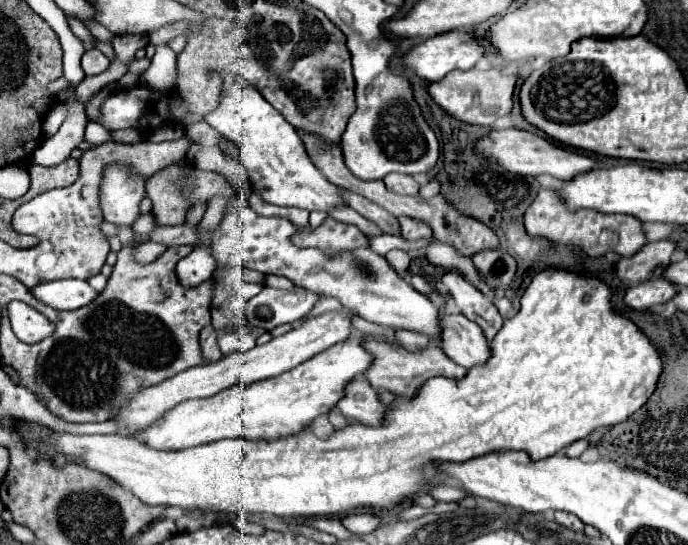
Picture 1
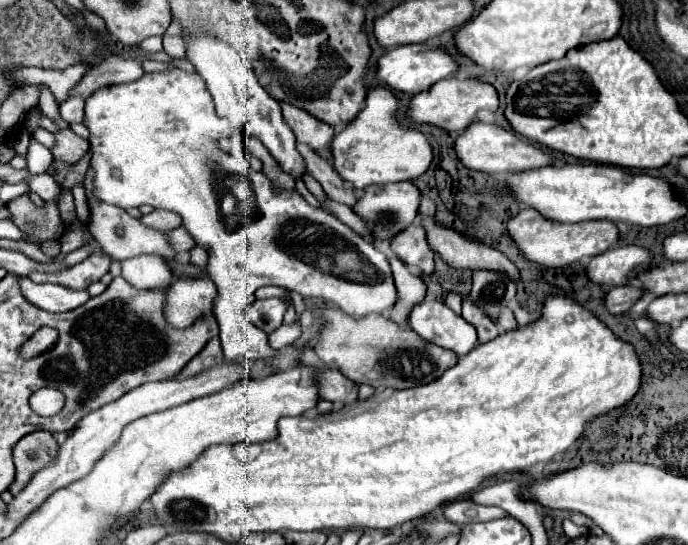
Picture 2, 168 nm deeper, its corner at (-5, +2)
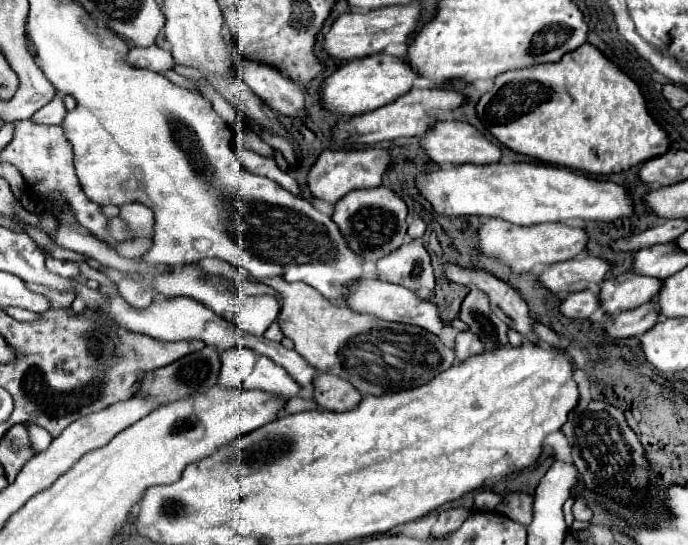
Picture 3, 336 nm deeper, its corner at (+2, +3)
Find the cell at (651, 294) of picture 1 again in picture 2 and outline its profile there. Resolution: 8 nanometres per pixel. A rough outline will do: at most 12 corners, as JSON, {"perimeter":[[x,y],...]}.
{"perimeter":[[614,287],[606,295],[612,315],[624,315],[644,295],[642,287]]}

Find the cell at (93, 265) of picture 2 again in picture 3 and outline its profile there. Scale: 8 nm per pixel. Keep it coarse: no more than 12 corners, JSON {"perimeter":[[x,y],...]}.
{"perimeter":[[27,284],[29,290],[49,298],[51,308],[69,308],[73,294],[53,292],[39,284]]}

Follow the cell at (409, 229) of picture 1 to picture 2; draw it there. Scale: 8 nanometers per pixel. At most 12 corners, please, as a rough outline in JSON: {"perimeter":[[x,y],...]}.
{"perimeter":[[420,225],[392,239],[392,251],[422,275],[434,271],[434,253]]}

